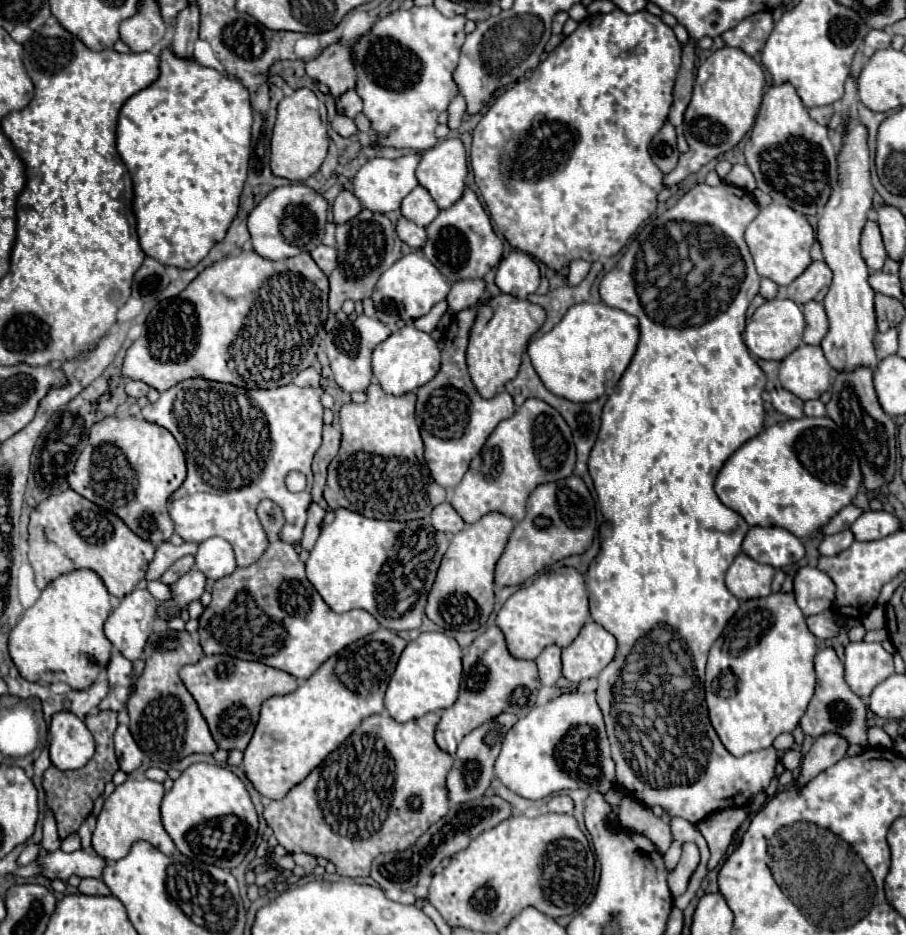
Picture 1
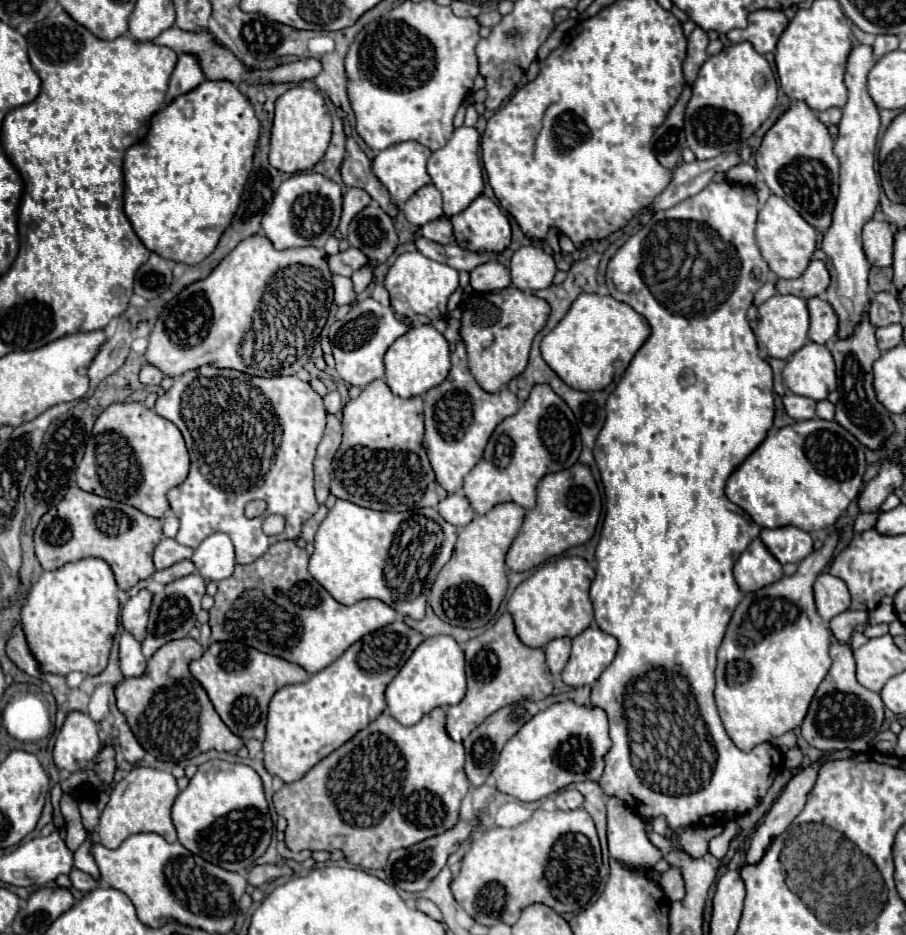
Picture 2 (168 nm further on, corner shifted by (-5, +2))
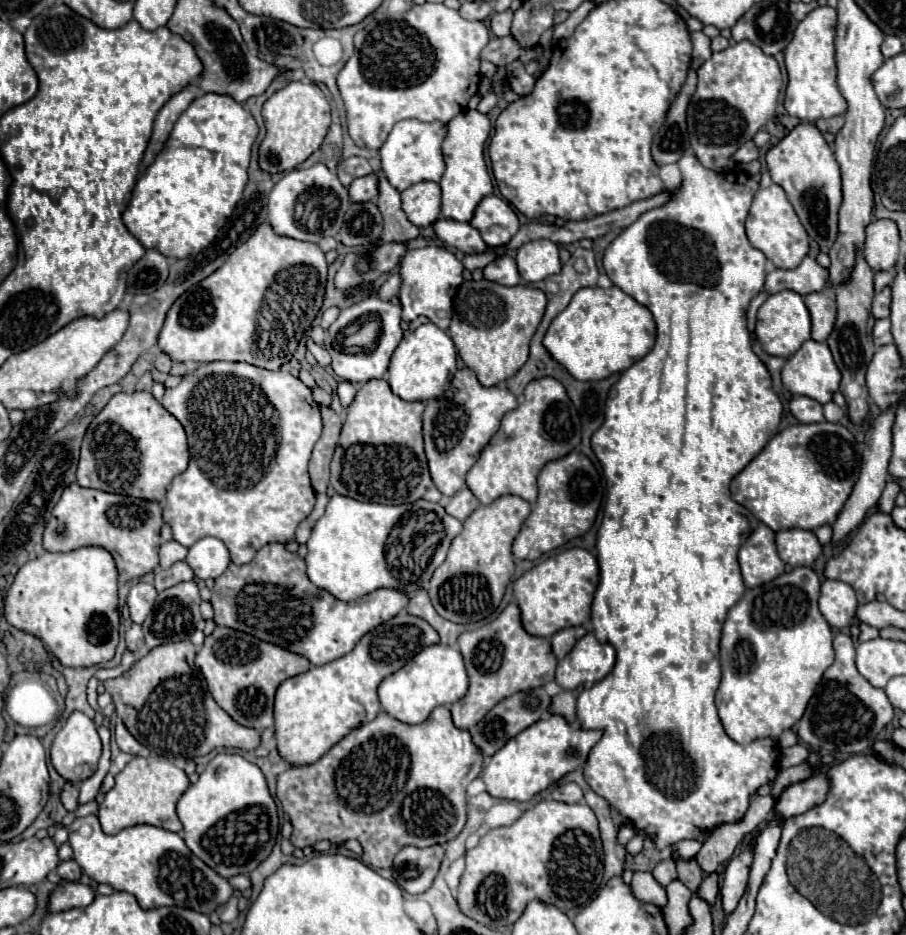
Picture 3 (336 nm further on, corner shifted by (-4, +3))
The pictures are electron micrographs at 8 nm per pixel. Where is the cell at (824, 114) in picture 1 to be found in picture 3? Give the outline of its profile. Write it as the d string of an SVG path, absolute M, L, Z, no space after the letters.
M843 116L821 118L821 120L817 120L815 124L817 124L817 128L819 128L821 132L833 132L833 134L837 134L837 132L841 130L841 126L843 126Z

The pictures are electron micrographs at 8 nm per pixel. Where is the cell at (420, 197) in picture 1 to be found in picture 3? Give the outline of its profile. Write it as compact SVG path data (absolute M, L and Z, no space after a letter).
M419 182L401 192L403 210L417 228L431 226L441 210L441 188L435 182Z

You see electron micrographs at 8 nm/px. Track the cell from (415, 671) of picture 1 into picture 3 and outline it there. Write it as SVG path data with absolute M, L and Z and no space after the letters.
M431 644L415 654L401 670L379 684L381 708L405 724L421 724L435 706L451 706L467 692L467 672L459 650L445 644Z

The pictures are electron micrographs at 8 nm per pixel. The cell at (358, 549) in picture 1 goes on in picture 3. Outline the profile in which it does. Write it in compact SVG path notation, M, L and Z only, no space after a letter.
M335 494L327 504L325 514L313 526L311 538L307 540L307 576L313 584L321 586L337 600L357 600L379 588L393 588L411 598L423 588L423 578L429 582L435 568L445 560L447 548L451 540L461 532L461 528L461 522L449 516L437 502L417 500L413 504L385 506L373 502L357 502L353 498Z

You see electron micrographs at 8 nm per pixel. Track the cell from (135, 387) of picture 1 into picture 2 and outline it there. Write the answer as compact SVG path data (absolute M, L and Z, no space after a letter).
M146 363L144 367L142 367L142 371L140 371L140 381L144 383L144 385L160 385L160 381L162 381L162 371L158 371L158 367L154 367L154 365L150 365L150 363Z

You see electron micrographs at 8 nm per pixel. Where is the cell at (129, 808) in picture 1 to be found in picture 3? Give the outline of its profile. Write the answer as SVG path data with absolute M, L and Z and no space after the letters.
M133 758L117 776L115 786L105 794L105 800L99 806L99 822L105 834L117 834L125 828L137 824L151 824L169 832L181 832L181 822L175 812L179 796L187 790L189 780L181 768L169 764L169 760L153 758Z

